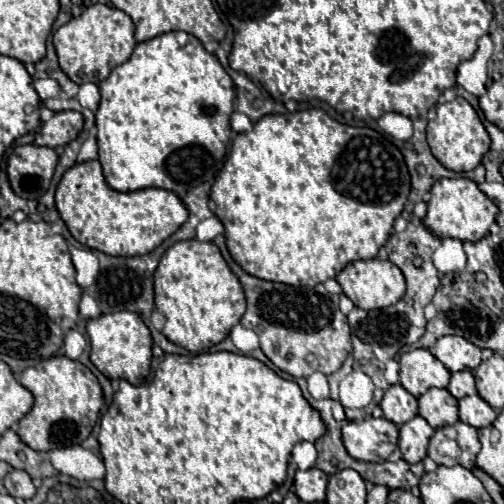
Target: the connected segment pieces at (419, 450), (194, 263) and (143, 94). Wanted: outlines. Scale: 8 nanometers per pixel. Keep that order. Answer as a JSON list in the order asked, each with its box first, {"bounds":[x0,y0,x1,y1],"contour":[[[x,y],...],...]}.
[{"bounds":[398,416,434,464],"contour":[[[416,416],[410,422],[402,424],[400,426],[400,442],[398,442],[402,458],[408,464],[420,462],[426,456],[428,440],[432,434],[434,434],[434,428],[430,428],[430,424],[422,416]]]},{"bounds":[154,240,246,354],"contour":[[[198,240],[176,242],[164,252],[154,272],[154,304],[166,320],[162,334],[192,354],[206,352],[222,342],[246,312],[242,286],[220,250],[212,242]]]},{"bounds":[96,32,234,194],"contour":[[[166,32],[140,42],[132,56],[116,66],[98,88],[102,96],[96,110],[98,160],[112,190],[132,192],[154,186],[180,194],[216,178],[224,164],[222,158],[226,156],[226,144],[232,132],[230,114],[234,112],[234,82],[218,58],[204,50],[198,38],[186,32]]]}]

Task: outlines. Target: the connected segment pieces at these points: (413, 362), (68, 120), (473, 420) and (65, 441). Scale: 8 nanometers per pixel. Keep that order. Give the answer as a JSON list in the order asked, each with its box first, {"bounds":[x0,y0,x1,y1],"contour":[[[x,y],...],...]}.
[{"bounds":[400,348,450,396],"contour":[[[418,348],[400,356],[400,384],[412,394],[420,396],[428,388],[446,388],[450,372],[428,350]]]},{"bounds":[36,112,84,148],"contour":[[[56,112],[48,122],[40,126],[36,132],[36,144],[38,146],[48,146],[48,148],[58,148],[68,144],[78,136],[78,132],[84,126],[84,118],[80,112]]]},{"bounds":[458,394,496,428],"contour":[[[478,394],[462,398],[458,404],[460,404],[460,420],[474,428],[486,428],[496,420],[496,412]]]},{"bounds":[16,356,104,452],"contour":[[[52,356],[38,362],[36,366],[26,368],[18,382],[34,396],[32,410],[18,422],[16,430],[24,444],[28,444],[32,450],[48,452],[82,444],[90,436],[104,404],[104,396],[96,376],[84,364],[66,356]]]}]

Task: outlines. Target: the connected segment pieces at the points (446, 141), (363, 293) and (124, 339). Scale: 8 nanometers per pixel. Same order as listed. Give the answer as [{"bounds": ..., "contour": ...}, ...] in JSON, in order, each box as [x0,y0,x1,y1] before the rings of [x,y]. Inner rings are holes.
[{"bounds":[426,96,490,172],"contour":[[[460,96],[454,98],[452,102],[438,104],[438,116],[436,116],[436,120],[428,122],[426,132],[428,132],[428,146],[434,154],[434,158],[442,166],[446,166],[448,170],[454,170],[454,172],[474,170],[490,148],[490,136],[488,136],[486,128],[482,126],[476,110]]]},{"bounds":[336,258,406,310],"contour":[[[378,258],[350,262],[342,272],[338,272],[336,282],[342,286],[342,292],[362,310],[376,310],[376,308],[392,306],[406,292],[406,282],[404,282],[400,268],[392,262],[388,262],[388,260],[384,262],[384,260],[378,260]]]},{"bounds":[86,312,152,386],"contour":[[[112,312],[88,320],[86,334],[90,338],[90,362],[110,380],[128,380],[140,386],[150,374],[152,338],[146,324],[134,312]]]}]

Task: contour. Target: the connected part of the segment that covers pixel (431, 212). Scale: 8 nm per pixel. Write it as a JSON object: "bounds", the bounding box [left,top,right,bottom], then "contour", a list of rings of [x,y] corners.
{"bounds":[424,178,498,242],"contour":[[[454,178],[454,180],[438,180],[430,190],[428,212],[424,216],[426,228],[438,238],[458,238],[462,242],[476,242],[488,234],[490,224],[498,214],[496,204],[478,190],[476,182],[468,178]]]}

